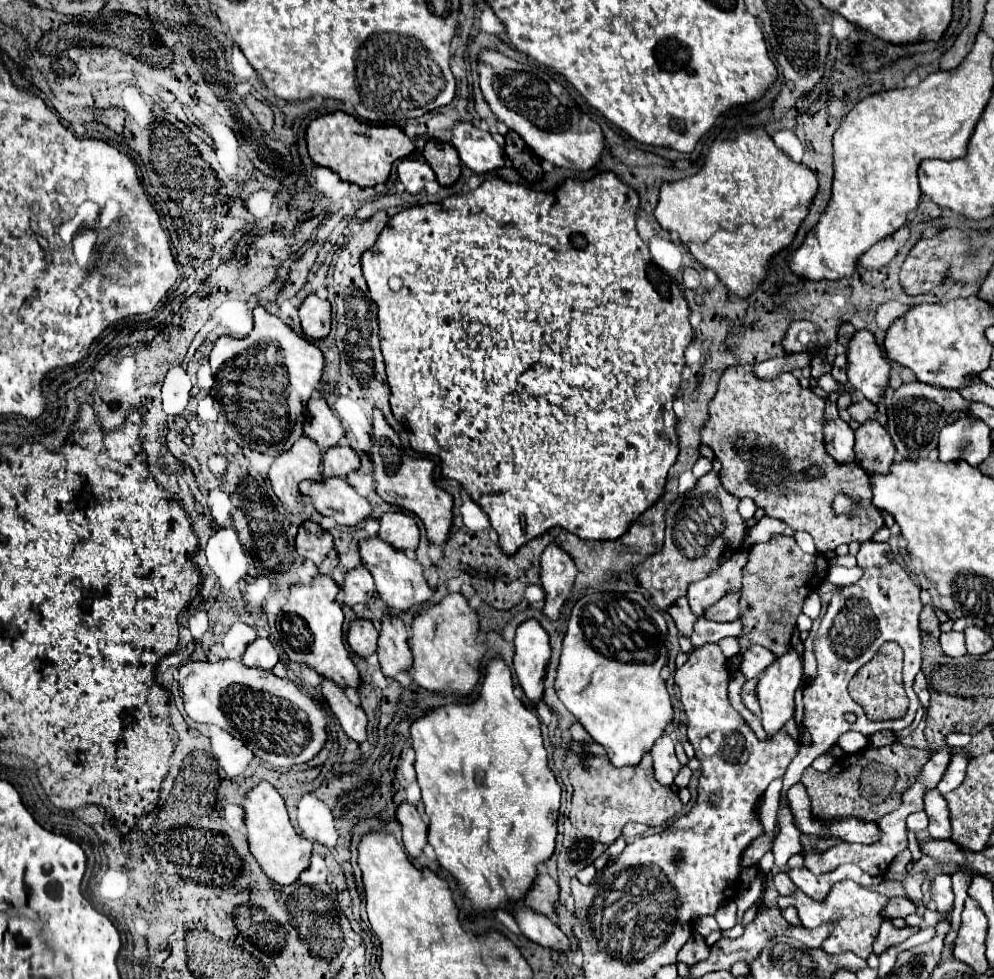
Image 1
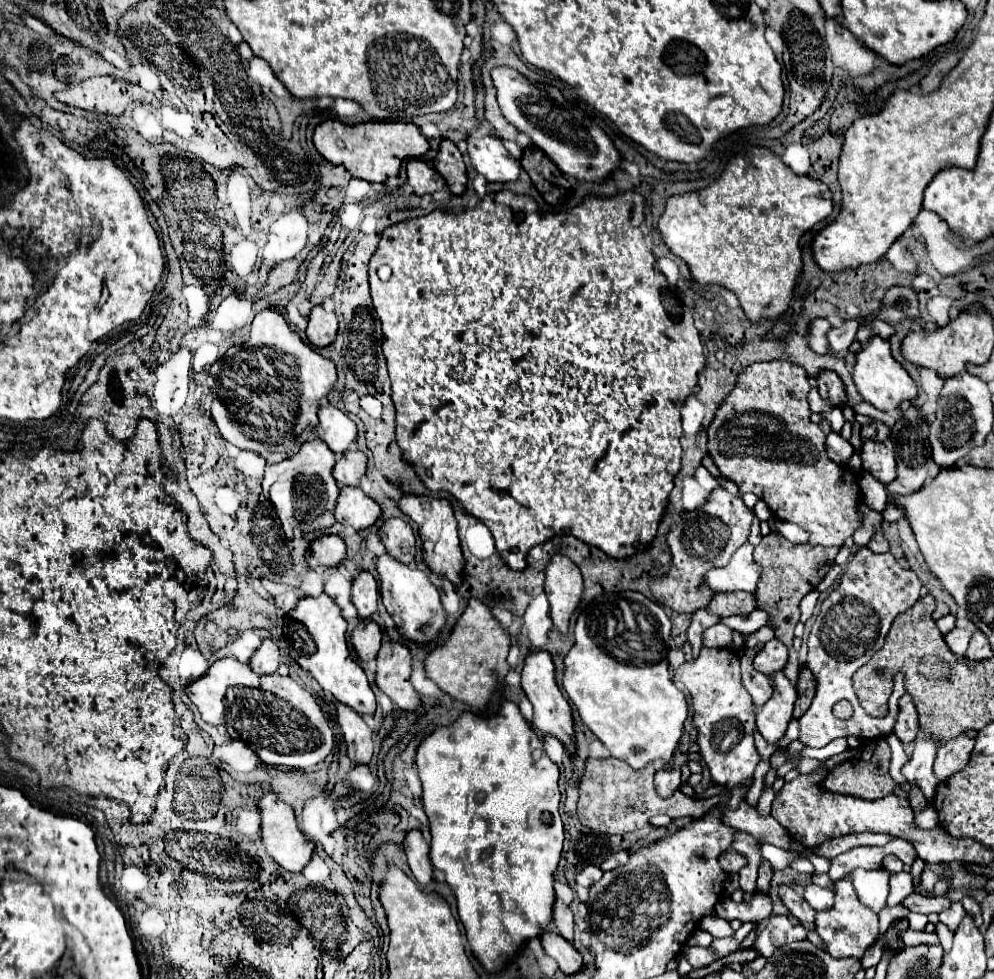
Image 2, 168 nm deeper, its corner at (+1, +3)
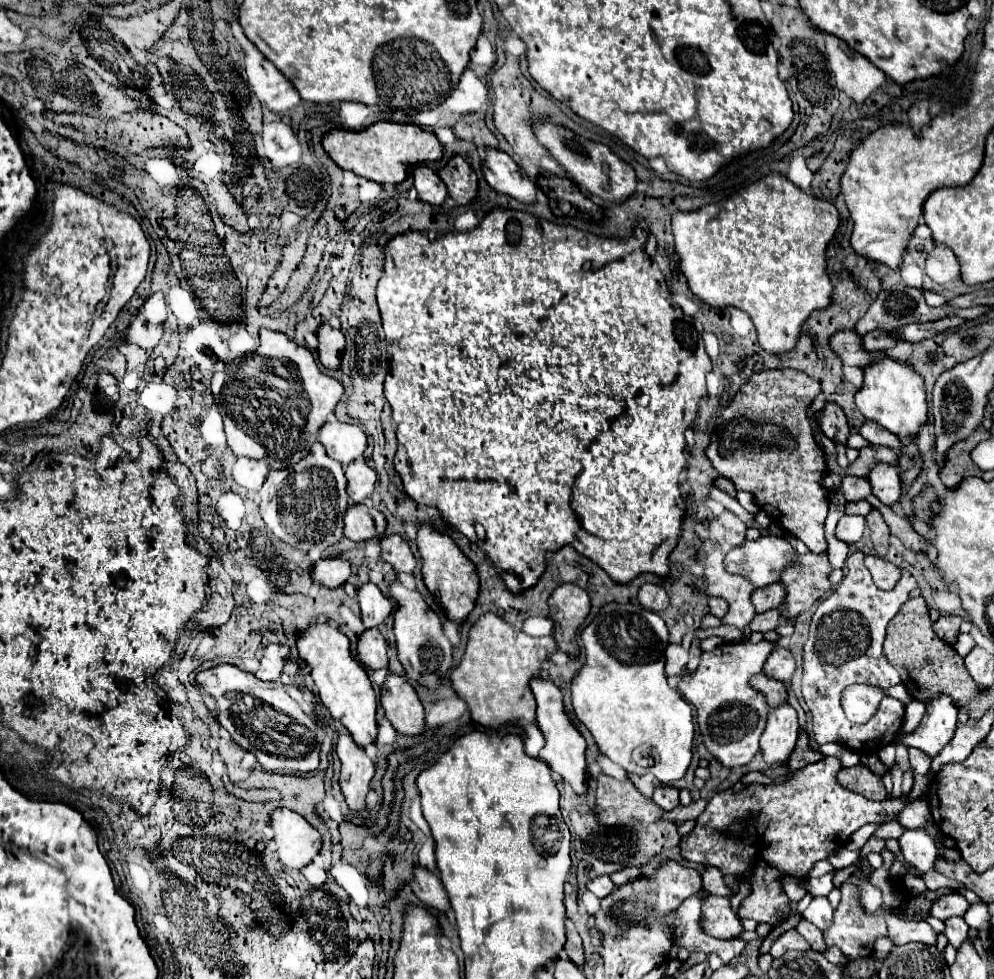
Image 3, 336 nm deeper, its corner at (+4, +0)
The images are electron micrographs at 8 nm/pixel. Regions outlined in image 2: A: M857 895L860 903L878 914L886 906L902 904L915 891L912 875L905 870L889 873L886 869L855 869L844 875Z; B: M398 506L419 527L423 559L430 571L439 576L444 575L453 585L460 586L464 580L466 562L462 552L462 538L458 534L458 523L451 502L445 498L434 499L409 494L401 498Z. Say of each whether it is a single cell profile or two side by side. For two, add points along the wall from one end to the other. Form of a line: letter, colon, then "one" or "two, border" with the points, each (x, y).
A: two, border (890, 874), (887, 883), (886, 905)
B: one

